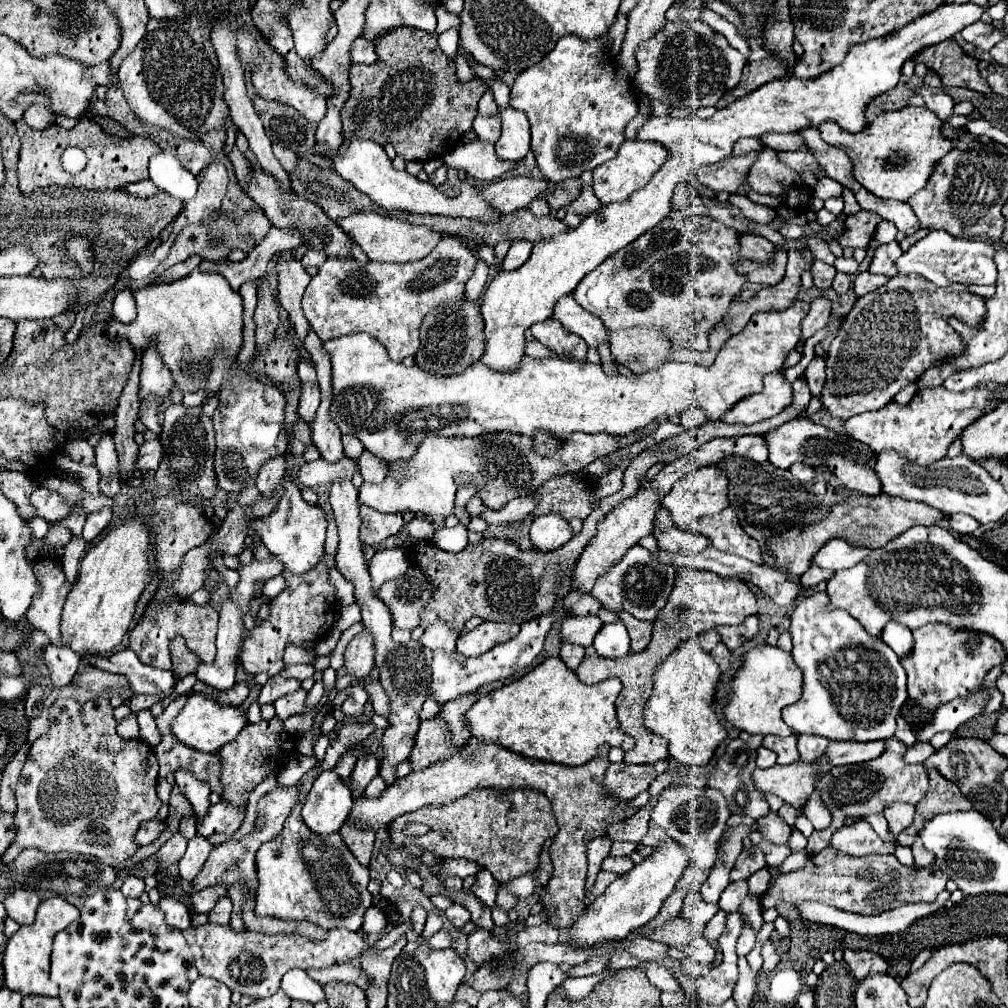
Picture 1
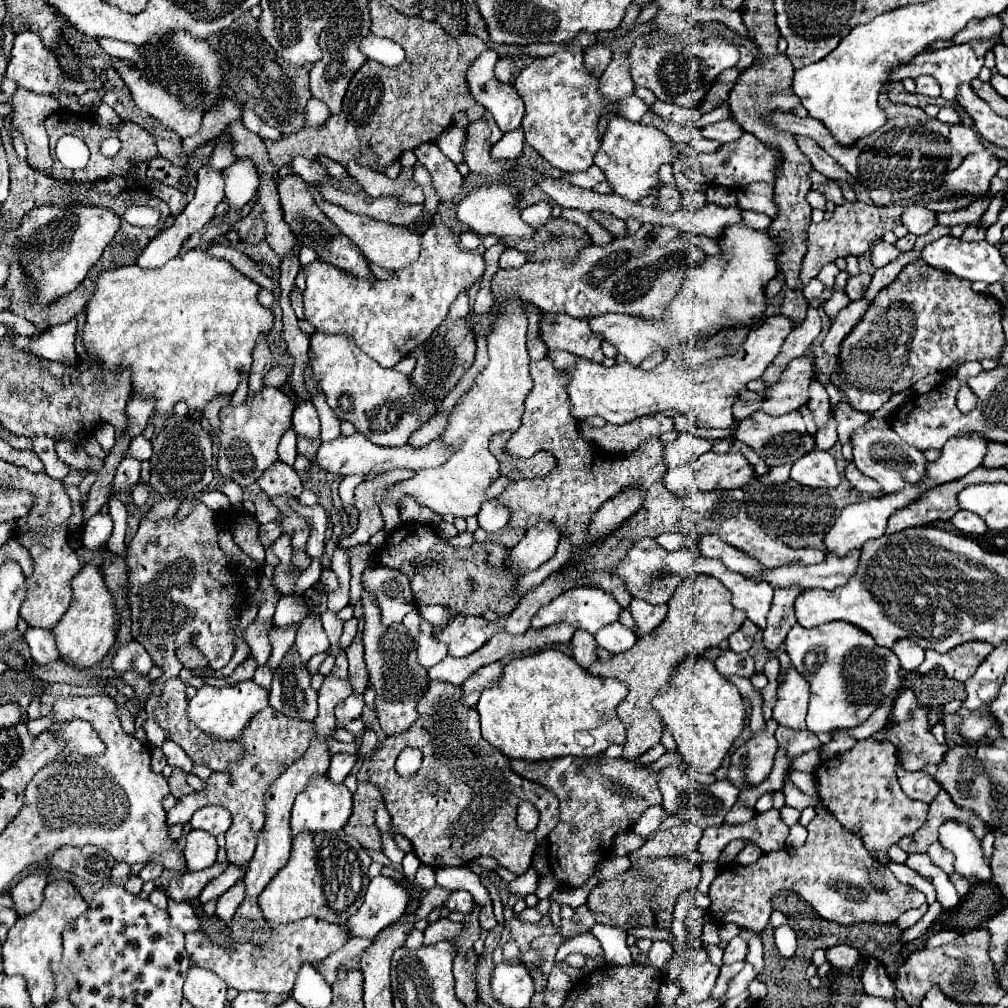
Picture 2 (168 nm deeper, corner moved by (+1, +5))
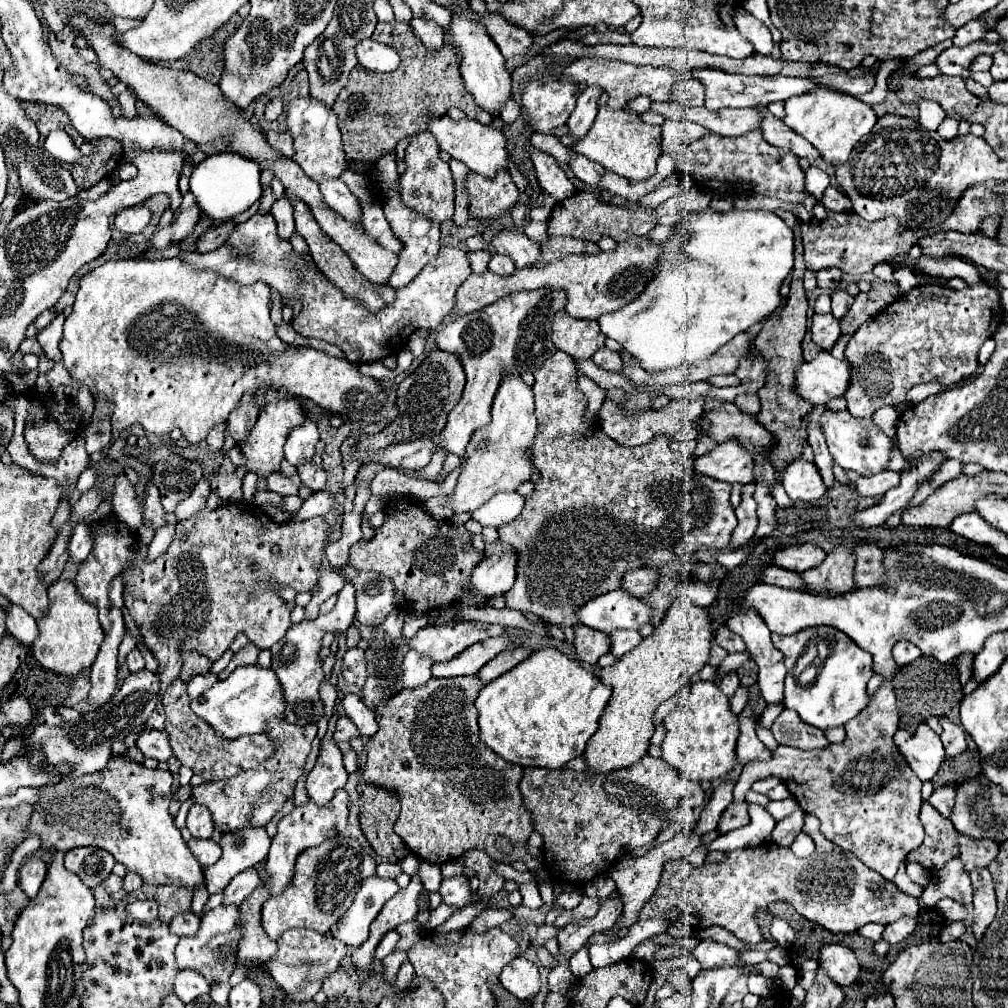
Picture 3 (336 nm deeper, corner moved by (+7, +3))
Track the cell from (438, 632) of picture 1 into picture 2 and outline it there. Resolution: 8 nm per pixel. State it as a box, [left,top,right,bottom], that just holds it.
[417,634,447,670]

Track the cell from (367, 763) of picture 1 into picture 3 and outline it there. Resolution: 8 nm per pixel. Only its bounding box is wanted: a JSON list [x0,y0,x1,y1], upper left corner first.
[341,694,377,738]

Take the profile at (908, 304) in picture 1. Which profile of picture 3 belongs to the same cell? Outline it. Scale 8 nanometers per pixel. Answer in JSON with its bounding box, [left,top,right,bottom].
[845,284,1003,418]

